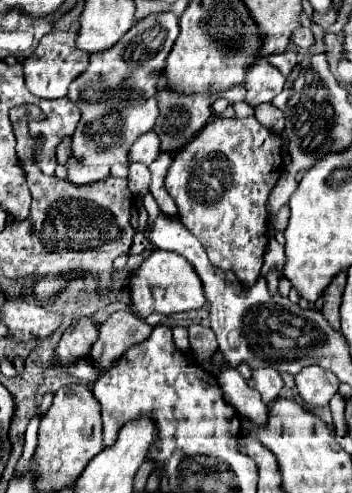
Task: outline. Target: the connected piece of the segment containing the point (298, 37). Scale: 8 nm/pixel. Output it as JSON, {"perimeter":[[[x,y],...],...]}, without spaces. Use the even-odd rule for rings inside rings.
{"perimeter":[[[300,26],[300,28],[296,28],[296,30],[292,32],[290,42],[292,42],[294,46],[300,46],[300,48],[310,48],[310,46],[314,44],[314,36],[312,36],[312,32],[310,32],[308,28]]]}

